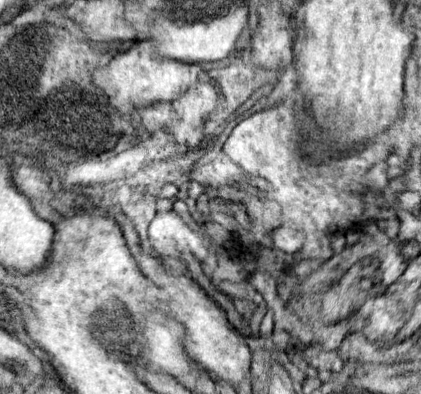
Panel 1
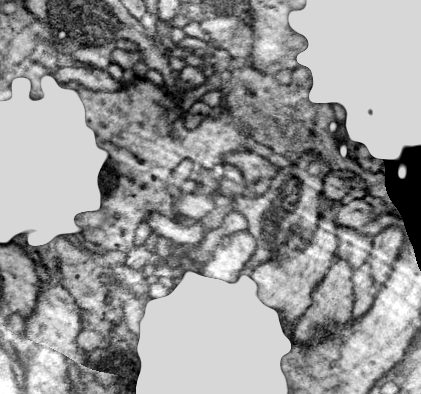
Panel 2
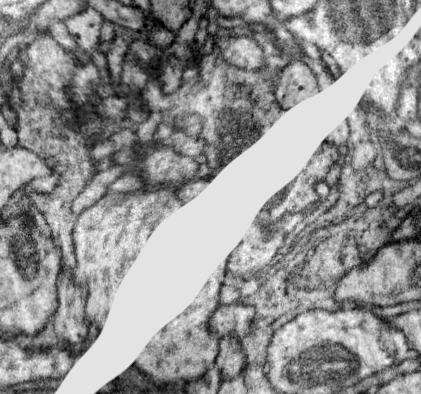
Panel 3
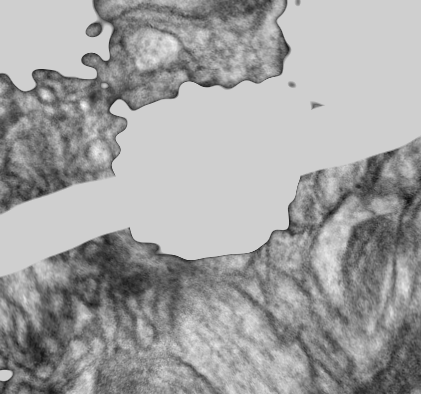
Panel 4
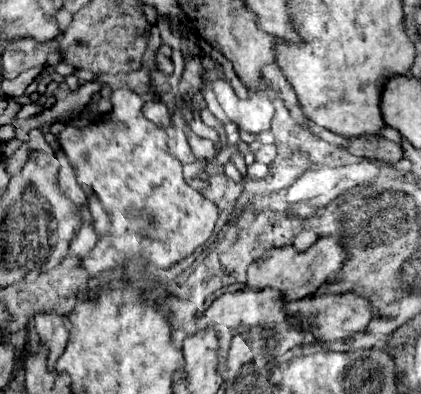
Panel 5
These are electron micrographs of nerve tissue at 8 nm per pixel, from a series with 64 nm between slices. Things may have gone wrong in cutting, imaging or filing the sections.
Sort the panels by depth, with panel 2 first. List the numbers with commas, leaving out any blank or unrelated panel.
2, 5, 1, 4, 3

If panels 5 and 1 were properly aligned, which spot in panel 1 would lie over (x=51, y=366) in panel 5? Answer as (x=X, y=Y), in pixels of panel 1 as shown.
(x=420, y=30)

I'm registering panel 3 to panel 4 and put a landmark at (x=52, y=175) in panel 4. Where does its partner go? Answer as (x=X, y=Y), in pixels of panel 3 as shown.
(x=139, y=98)

